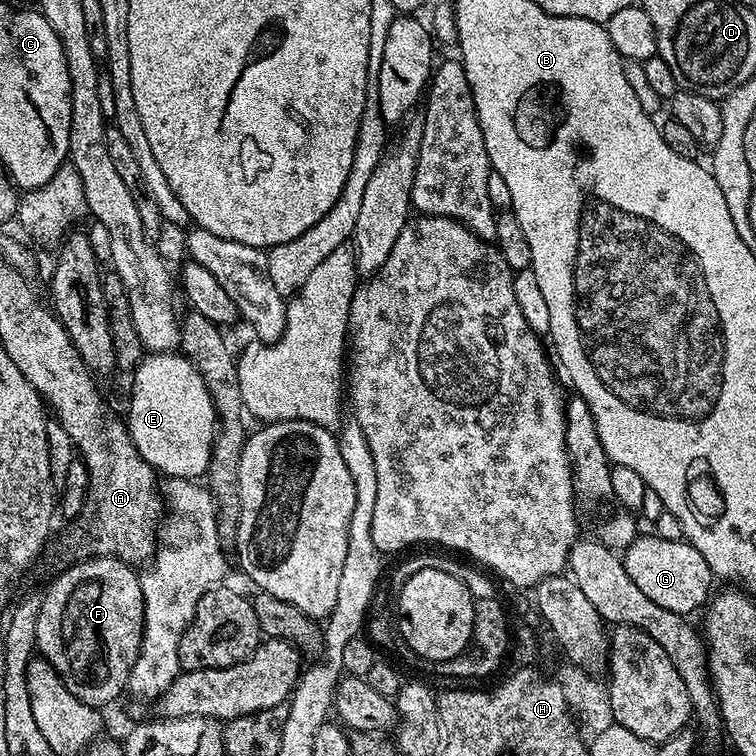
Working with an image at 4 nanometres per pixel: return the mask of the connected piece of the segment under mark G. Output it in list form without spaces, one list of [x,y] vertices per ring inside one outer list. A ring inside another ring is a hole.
[[[637,535],[636,540],[623,551],[622,559],[626,566],[626,572],[630,578],[637,583],[638,590],[646,595],[650,601],[657,603],[664,610],[670,610],[671,613],[678,613],[683,616],[690,616],[690,613],[700,609],[708,602],[712,589],[710,586],[714,583],[714,577],[710,570],[709,563],[702,554],[698,553],[697,548],[683,539],[670,540],[660,536]]]

